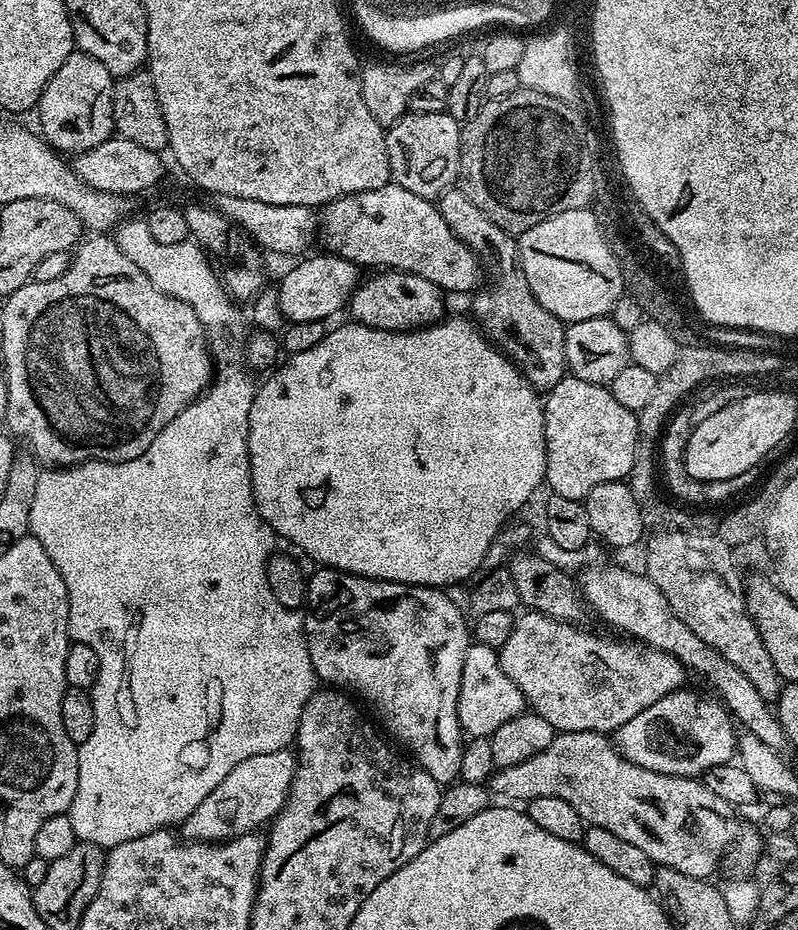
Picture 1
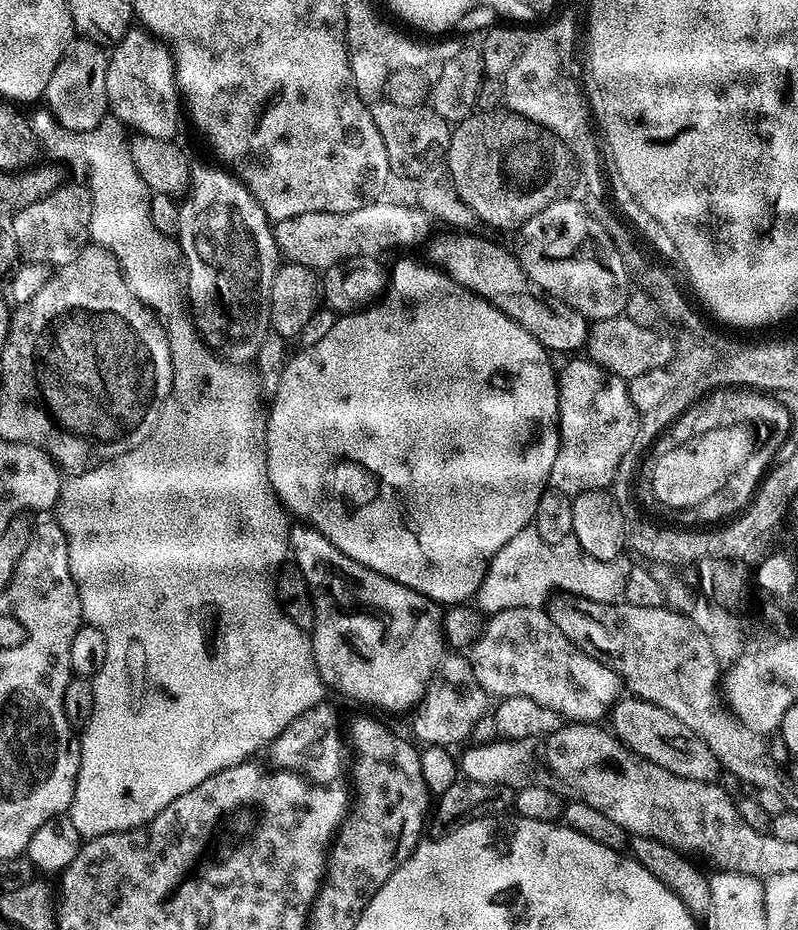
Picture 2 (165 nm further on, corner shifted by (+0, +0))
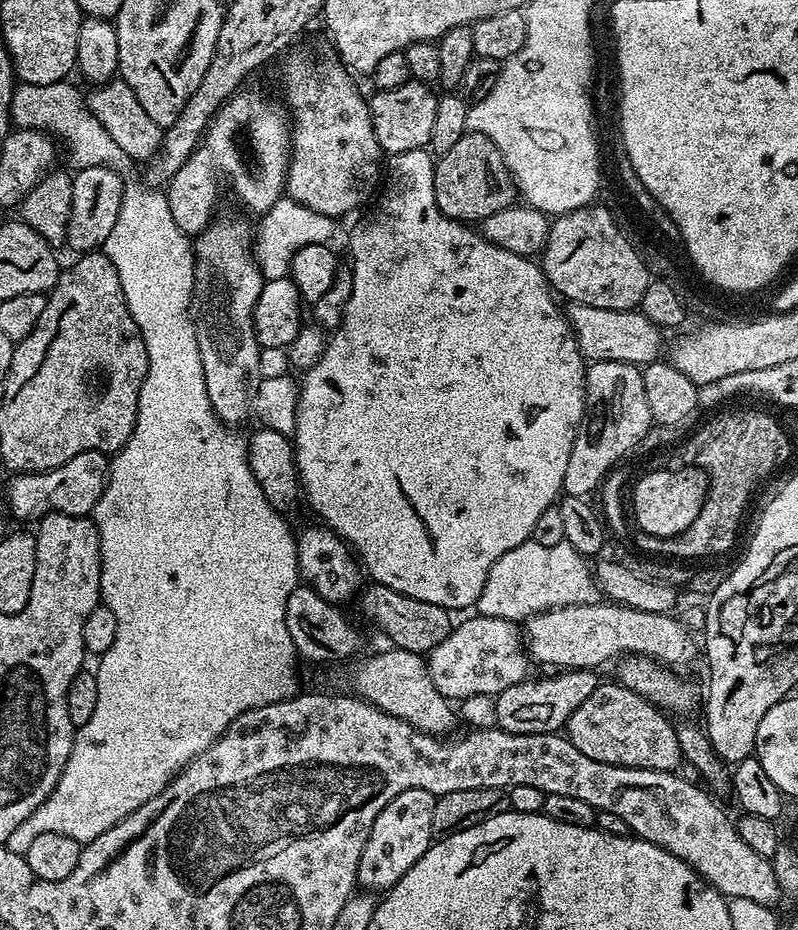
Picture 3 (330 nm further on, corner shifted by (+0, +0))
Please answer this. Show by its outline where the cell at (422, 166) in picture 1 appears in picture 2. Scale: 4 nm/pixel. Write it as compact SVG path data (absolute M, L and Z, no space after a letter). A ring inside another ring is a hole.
M383 98L371 101L374 126L378 126L378 134L382 134L382 142L386 146L386 158L390 162L390 173L396 176L413 176L419 178L445 159L448 143L452 137L452 128L428 104L422 106L398 106Z

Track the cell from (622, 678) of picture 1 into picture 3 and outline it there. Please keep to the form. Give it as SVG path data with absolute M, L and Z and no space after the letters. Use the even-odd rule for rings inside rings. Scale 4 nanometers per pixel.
M472 614L461 624L459 621L452 633L433 652L427 653L426 663L434 686L452 702L465 700L474 694L496 696L530 676L530 657L517 621L479 614Z

